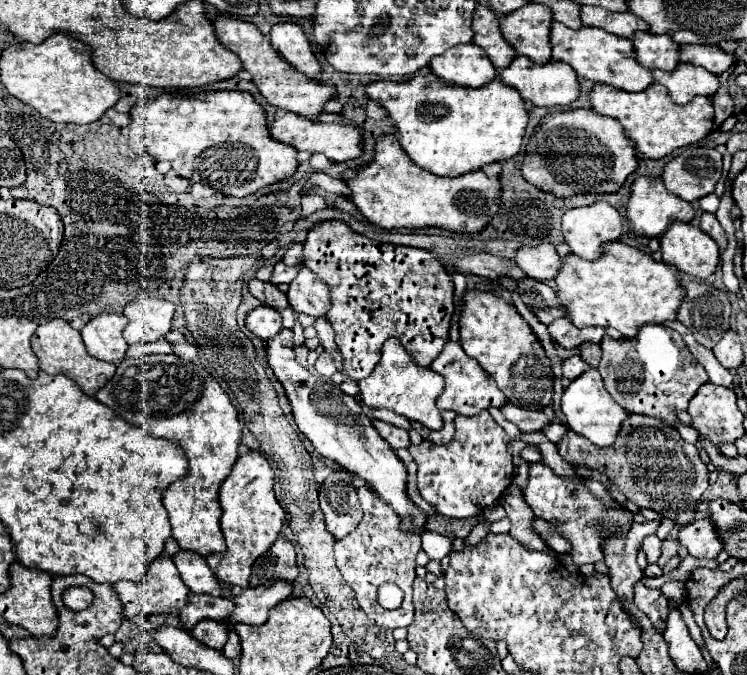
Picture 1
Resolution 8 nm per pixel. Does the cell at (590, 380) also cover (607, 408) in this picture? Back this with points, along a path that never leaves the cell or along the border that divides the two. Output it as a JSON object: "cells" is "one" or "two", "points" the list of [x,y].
{"cells":"one","points":[[594,397]]}

